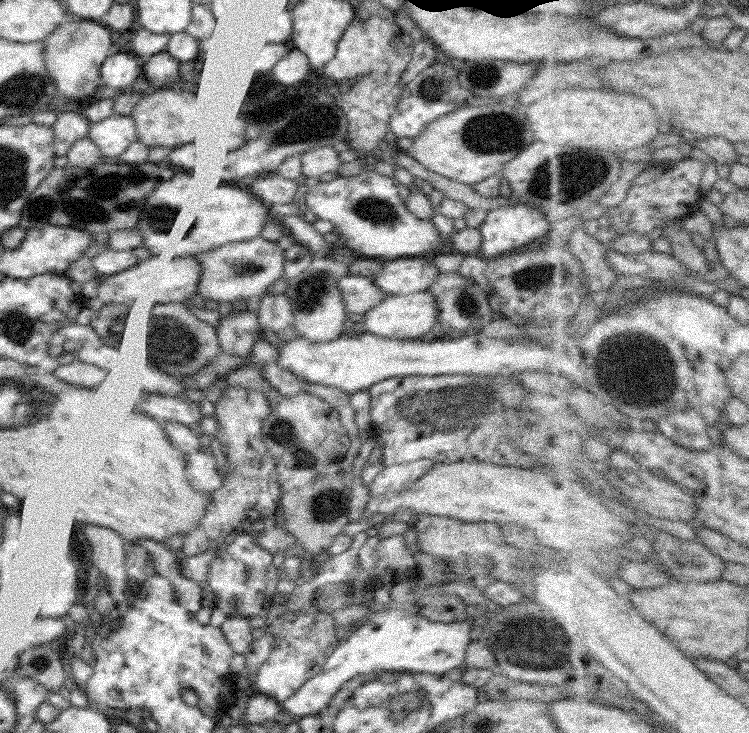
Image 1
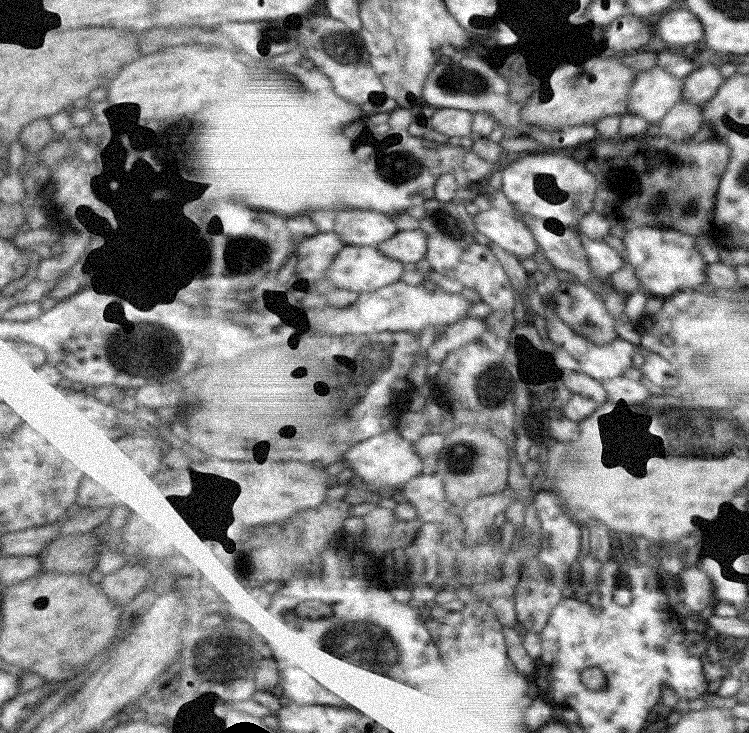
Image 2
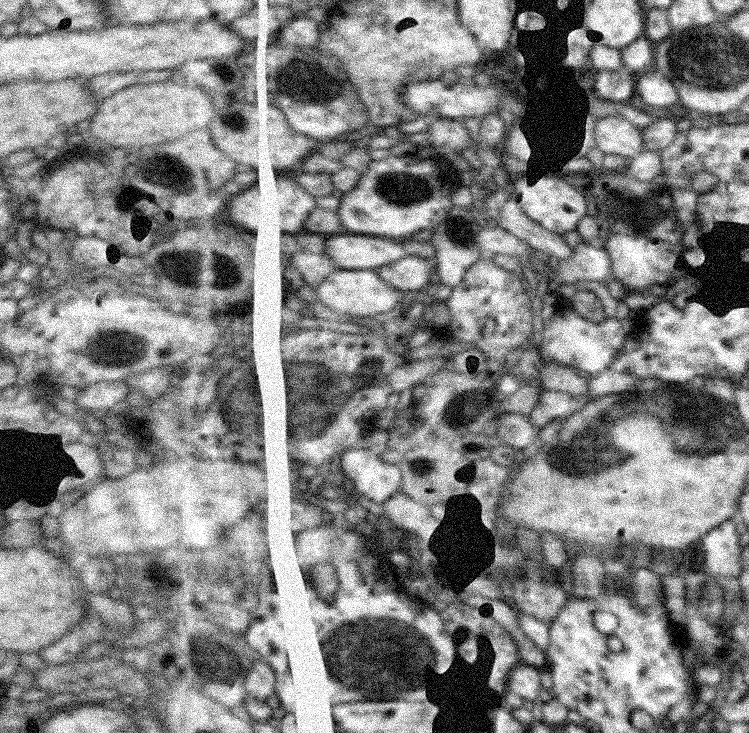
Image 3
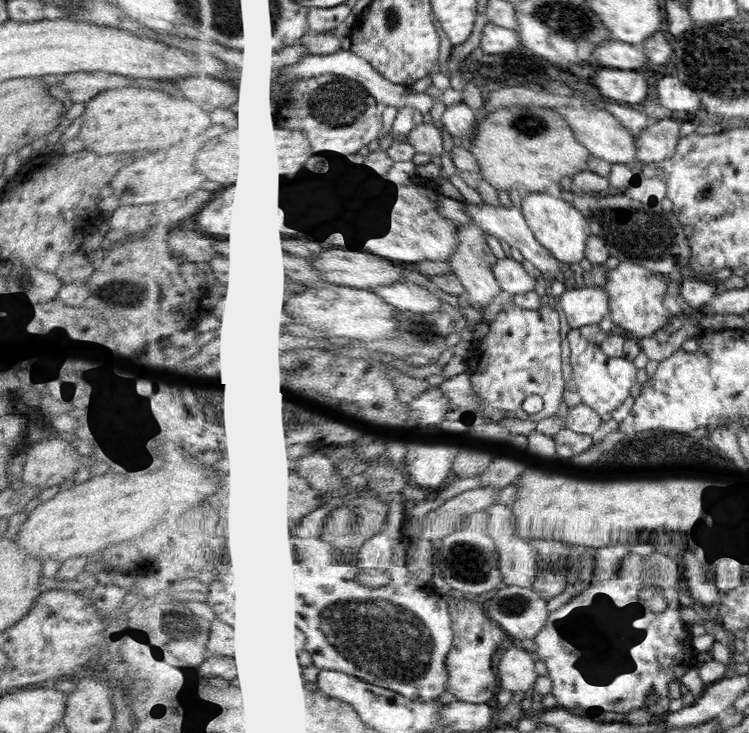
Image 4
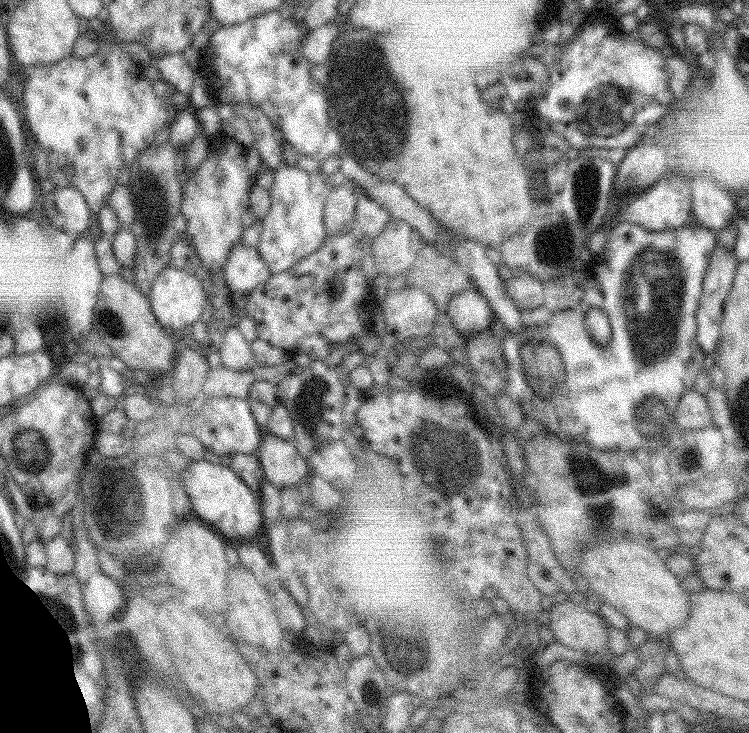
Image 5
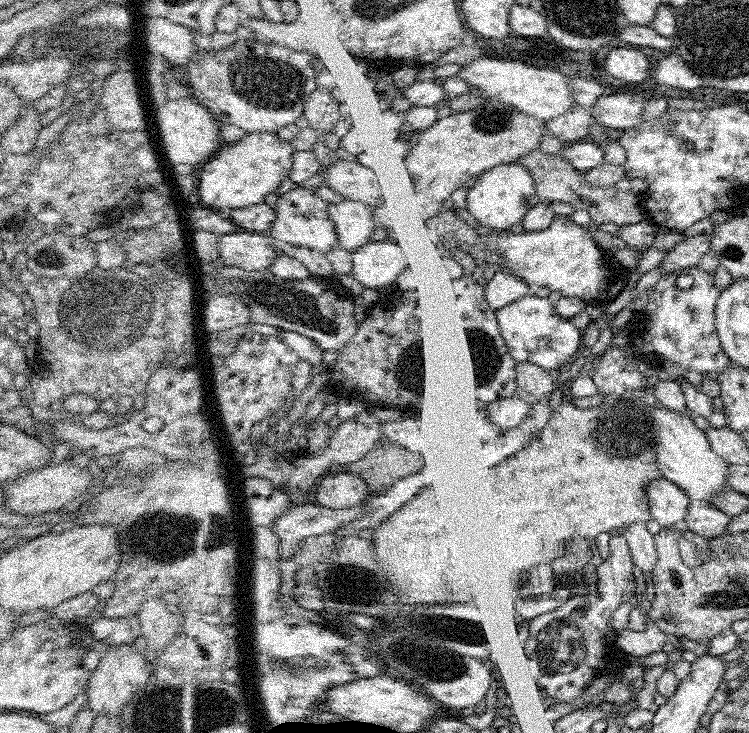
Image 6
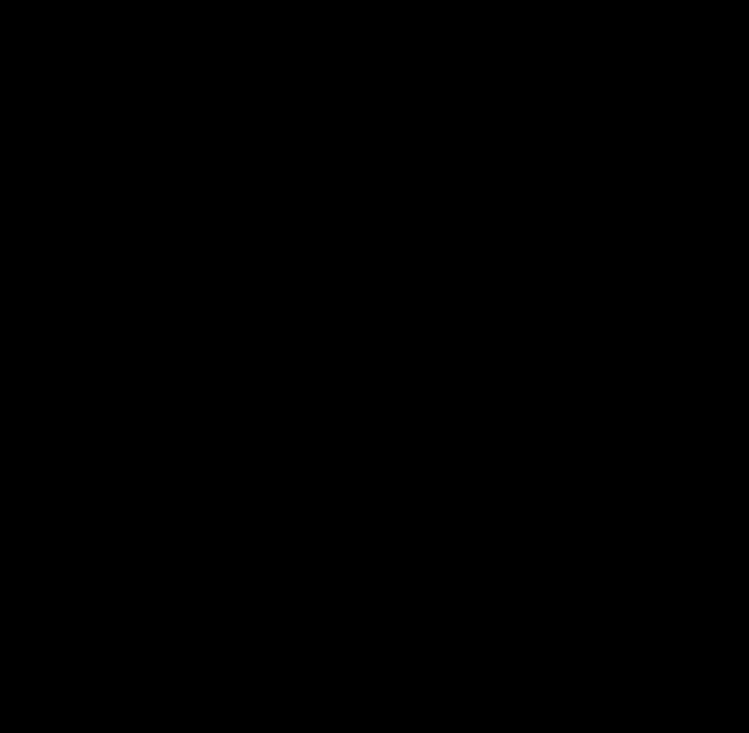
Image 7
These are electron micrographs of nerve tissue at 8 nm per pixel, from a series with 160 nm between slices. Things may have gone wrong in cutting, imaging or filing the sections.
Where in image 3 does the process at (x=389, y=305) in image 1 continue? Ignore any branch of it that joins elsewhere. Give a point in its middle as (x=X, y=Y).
(x=359, y=293)

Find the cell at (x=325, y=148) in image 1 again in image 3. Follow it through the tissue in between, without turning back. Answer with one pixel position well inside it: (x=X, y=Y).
(x=447, y=133)

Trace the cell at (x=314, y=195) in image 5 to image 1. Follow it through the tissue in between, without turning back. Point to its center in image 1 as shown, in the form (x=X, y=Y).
(x=95, y=354)

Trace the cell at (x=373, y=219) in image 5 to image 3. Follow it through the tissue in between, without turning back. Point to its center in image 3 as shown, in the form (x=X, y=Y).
(x=554, y=405)

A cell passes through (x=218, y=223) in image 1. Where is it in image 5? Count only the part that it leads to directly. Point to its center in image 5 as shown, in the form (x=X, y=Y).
(x=177, y=299)

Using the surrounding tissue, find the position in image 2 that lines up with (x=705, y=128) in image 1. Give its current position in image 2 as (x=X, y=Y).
(x=59, y=102)

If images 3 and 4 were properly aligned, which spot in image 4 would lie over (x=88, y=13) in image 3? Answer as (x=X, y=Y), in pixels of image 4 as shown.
(x=87, y=4)

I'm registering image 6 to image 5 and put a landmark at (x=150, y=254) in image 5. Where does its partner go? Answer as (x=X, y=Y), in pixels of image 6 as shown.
(x=564, y=180)

